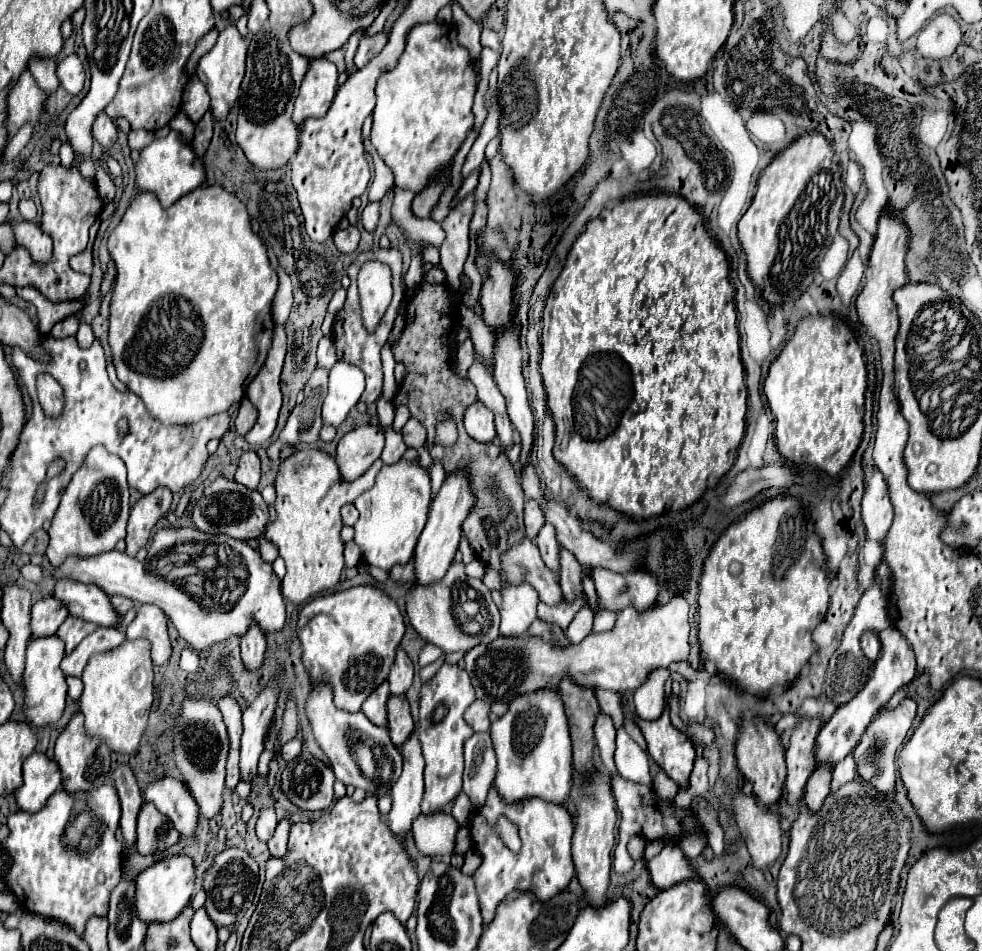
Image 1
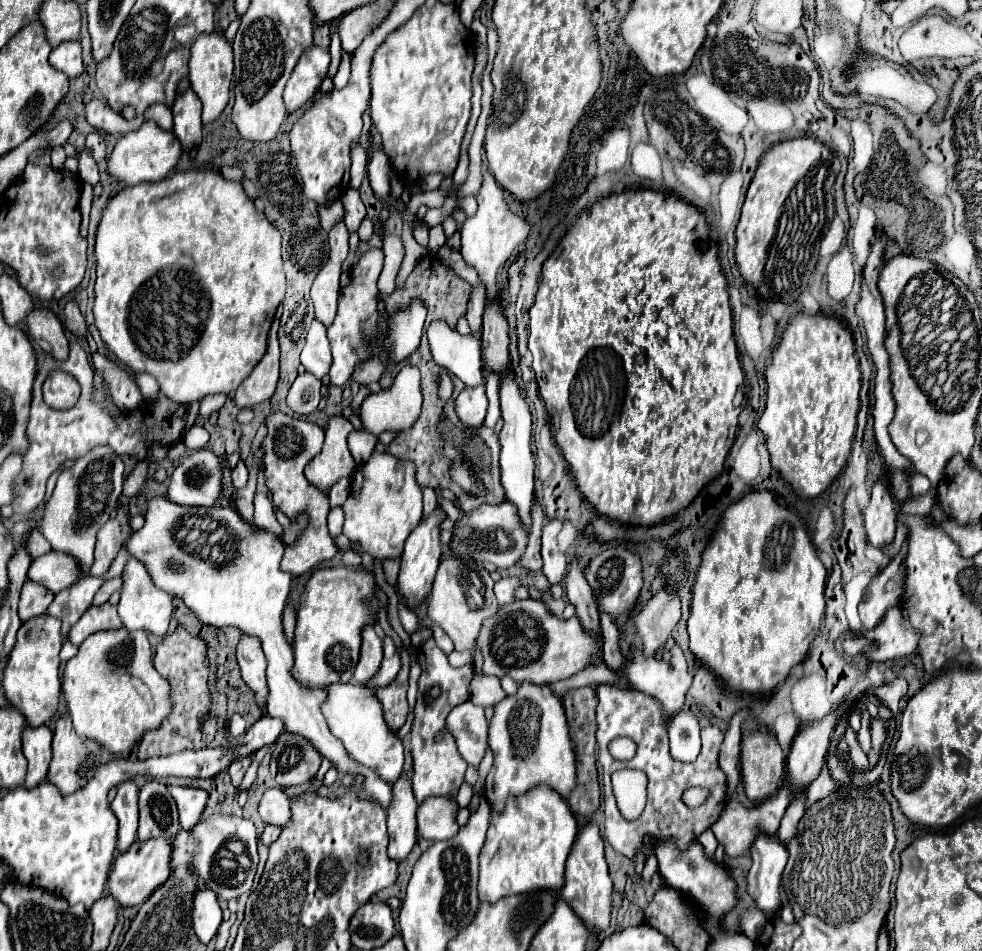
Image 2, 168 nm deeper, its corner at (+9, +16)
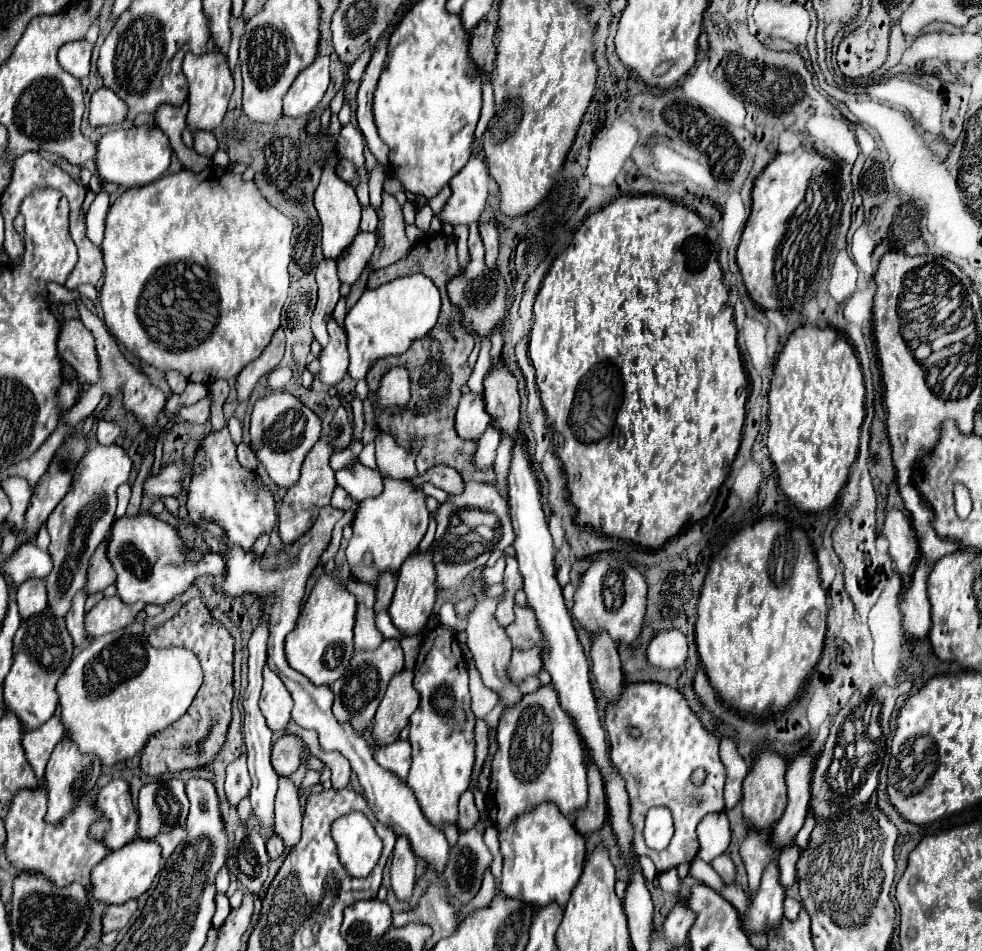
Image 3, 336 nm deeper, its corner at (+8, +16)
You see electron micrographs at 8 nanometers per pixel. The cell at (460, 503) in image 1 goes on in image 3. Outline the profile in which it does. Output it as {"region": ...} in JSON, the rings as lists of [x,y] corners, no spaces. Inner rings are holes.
{"region":[[[420,550],[414,552],[400,568],[396,592],[388,608],[392,622],[396,624],[400,632],[404,632],[406,636],[414,636],[426,626],[434,608],[434,602],[436,602],[436,590],[438,588],[436,588],[436,570],[434,570],[432,552],[420,552]]]}

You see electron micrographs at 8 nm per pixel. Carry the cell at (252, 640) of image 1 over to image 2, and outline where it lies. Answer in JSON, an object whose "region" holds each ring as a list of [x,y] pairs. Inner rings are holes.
{"region":[[[243,636],[237,646],[237,660],[239,660],[245,684],[253,690],[257,706],[265,712],[265,704],[267,704],[267,696],[269,696],[267,676],[265,676],[267,660],[265,660],[259,640],[253,636]]]}

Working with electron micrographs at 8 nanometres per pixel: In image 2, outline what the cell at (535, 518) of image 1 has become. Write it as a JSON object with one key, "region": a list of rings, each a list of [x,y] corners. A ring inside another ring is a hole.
{"region":[[[539,504],[533,506],[533,528],[529,534],[529,546],[525,550],[525,554],[521,556],[521,562],[517,562],[517,566],[523,566],[527,570],[541,570],[543,568],[543,560],[541,560],[541,526],[543,526],[543,510]]]}

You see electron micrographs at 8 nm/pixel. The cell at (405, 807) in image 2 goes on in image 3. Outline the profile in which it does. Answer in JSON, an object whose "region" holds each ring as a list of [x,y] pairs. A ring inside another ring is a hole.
{"region":[[[398,836],[390,866],[392,890],[400,900],[408,900],[414,888],[414,872],[416,872],[416,854],[410,848],[410,840],[406,836]]]}

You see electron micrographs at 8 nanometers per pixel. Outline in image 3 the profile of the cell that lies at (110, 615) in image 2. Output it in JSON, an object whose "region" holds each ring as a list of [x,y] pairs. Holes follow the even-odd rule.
{"region":[[[118,596],[100,600],[84,618],[84,628],[90,638],[100,638],[122,626],[127,626],[134,616],[144,610],[142,602],[128,606]]]}

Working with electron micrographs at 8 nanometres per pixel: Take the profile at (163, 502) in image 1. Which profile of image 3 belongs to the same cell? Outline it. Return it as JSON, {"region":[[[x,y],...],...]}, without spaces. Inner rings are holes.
{"region":[[[104,540],[94,556],[90,558],[90,566],[88,566],[88,582],[86,582],[86,592],[88,594],[94,594],[94,592],[102,592],[106,590],[110,584],[116,582],[116,572],[106,556],[106,550],[108,550],[108,542]]]}

